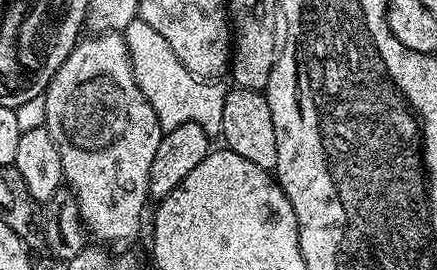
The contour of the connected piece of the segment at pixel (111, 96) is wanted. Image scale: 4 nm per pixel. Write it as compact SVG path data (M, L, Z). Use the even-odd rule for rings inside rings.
M100 32L88 35L88 37L88 40L87 37L80 39L79 43L75 45L75 48L69 54L69 58L65 58L61 70L57 70L57 74L49 82L46 92L42 95L45 102L45 127L49 138L53 138L53 142L57 142L57 154L61 154L63 178L66 187L75 195L75 201L83 219L84 229L90 235L92 232L99 239L96 241L112 246L111 244L119 244L122 240L133 239L139 232L139 219L142 218L147 204L149 208L149 197L151 195L149 190L149 170L153 166L153 158L157 155L157 146L161 146L164 131L159 125L159 119L153 110L153 106L145 98L145 94L141 94L141 86L137 86L126 39L117 32Z

